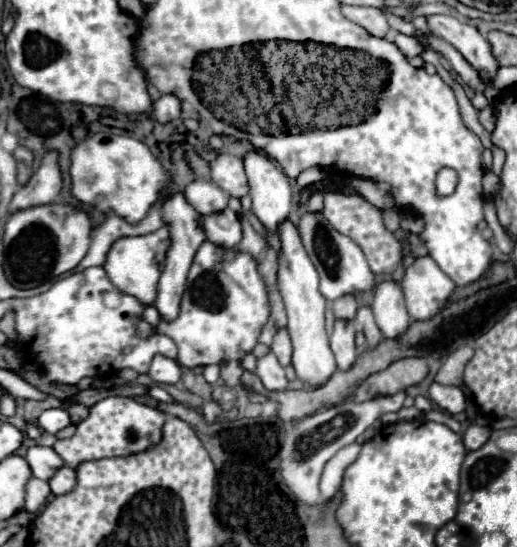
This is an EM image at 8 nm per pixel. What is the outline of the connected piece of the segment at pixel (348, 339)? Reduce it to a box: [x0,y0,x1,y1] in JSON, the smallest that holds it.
[331,320,355,370]

